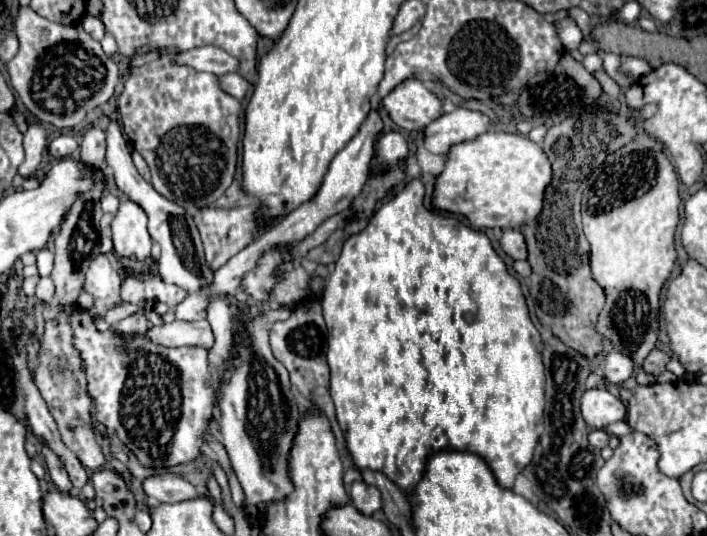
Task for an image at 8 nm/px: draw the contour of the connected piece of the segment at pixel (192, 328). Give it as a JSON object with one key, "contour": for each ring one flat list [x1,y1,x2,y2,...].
{"contour":[[176,320,172,324,150,328,146,332,146,336,150,340,154,340,156,344,168,346,168,348,200,346,200,348,206,348,208,350,214,344,212,328,208,326,206,320,198,320,198,322,182,322,182,320]]}

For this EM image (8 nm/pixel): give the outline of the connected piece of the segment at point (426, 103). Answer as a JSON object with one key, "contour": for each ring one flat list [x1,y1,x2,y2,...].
{"contour":[[418,78,400,82,400,86,382,98,382,106,392,122,410,132,422,130,442,116,440,100]]}

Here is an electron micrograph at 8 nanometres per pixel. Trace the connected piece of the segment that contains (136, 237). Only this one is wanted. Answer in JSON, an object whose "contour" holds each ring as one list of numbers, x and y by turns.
{"contour":[[126,198,120,202,120,208,112,222,114,252,120,258,126,258,130,262,144,262,146,258,150,258,152,238,148,234,146,222,148,218,136,202]]}

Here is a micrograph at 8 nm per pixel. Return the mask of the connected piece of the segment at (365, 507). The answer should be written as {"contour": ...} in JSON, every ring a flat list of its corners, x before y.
{"contour":[[354,482,350,486,350,498,356,510,360,510,366,516,372,516,376,510,380,510,380,492,374,486,368,486,366,482]]}

